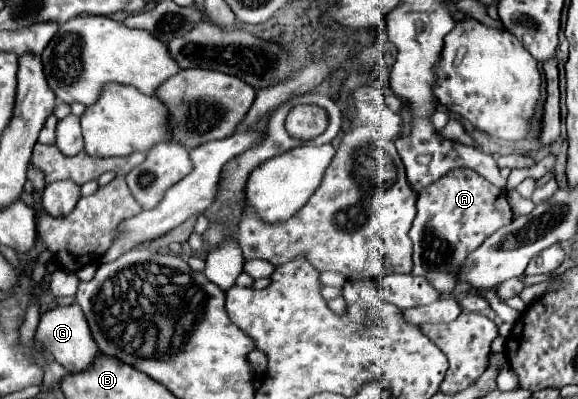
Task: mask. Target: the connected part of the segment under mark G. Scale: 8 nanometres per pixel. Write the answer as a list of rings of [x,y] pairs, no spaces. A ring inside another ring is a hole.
[[[78,304],[70,306],[56,306],[44,314],[40,314],[40,324],[36,328],[34,340],[42,342],[42,348],[52,354],[52,358],[62,364],[68,372],[80,372],[90,366],[90,362],[98,356],[98,346],[94,346],[94,340],[88,330],[88,322],[82,314],[82,308]]]

